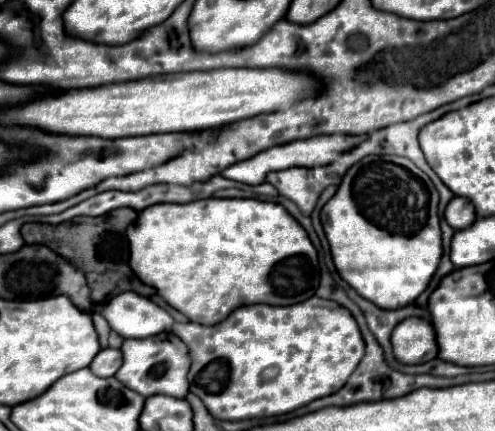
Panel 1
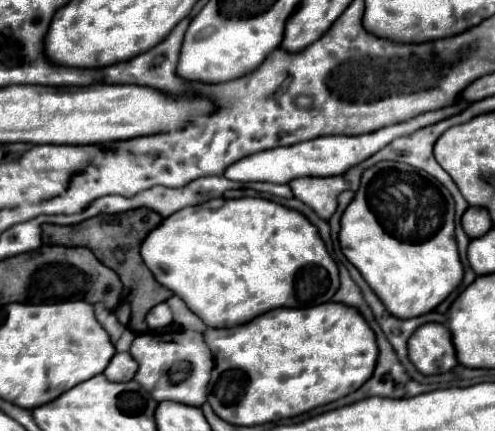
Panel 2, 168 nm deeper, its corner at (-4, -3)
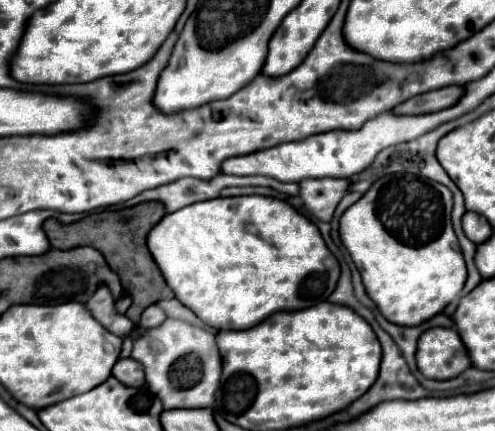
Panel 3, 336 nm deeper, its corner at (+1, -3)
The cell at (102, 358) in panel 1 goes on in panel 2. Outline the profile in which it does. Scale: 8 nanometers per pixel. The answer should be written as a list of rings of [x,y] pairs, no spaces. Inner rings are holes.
[[[116,353],[110,361],[110,365],[106,367],[104,375],[110,381],[122,383],[122,381],[132,381],[136,371],[138,371],[138,363],[130,357],[130,353]]]

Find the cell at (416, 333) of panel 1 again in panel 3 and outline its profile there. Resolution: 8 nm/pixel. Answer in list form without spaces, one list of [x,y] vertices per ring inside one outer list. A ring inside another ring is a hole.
[[[433,327],[417,341],[417,367],[427,379],[451,379],[461,375],[471,361],[455,329]]]

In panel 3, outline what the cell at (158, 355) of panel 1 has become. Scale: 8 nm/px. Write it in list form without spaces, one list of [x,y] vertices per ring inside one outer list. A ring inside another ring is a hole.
[[[165,319],[159,327],[151,331],[147,329],[133,341],[131,357],[143,365],[147,387],[161,399],[163,409],[213,407],[221,375],[221,357],[217,353],[213,333],[185,321]]]

